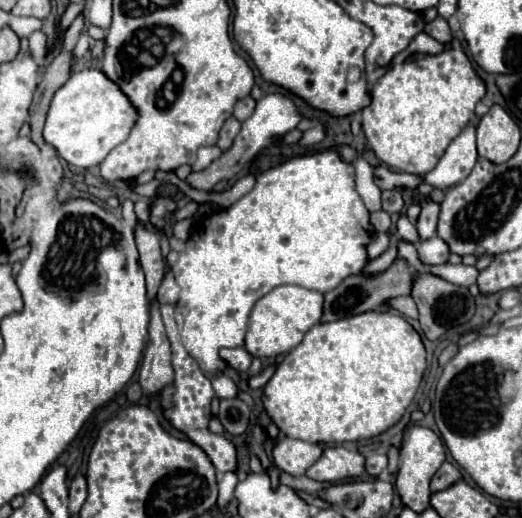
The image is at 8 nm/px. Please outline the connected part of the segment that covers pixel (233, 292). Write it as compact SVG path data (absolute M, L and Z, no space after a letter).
M336 151L294 157L256 177L254 189L228 209L220 209L198 221L186 241L186 251L174 263L172 273L180 285L180 303L184 315L182 341L192 357L198 359L204 373L222 371L226 363L218 351L222 347L244 345L246 321L254 303L278 285L300 285L320 293L338 287L348 275L358 275L368 263L366 243L372 235L368 209L354 185L354 167L344 163Z

